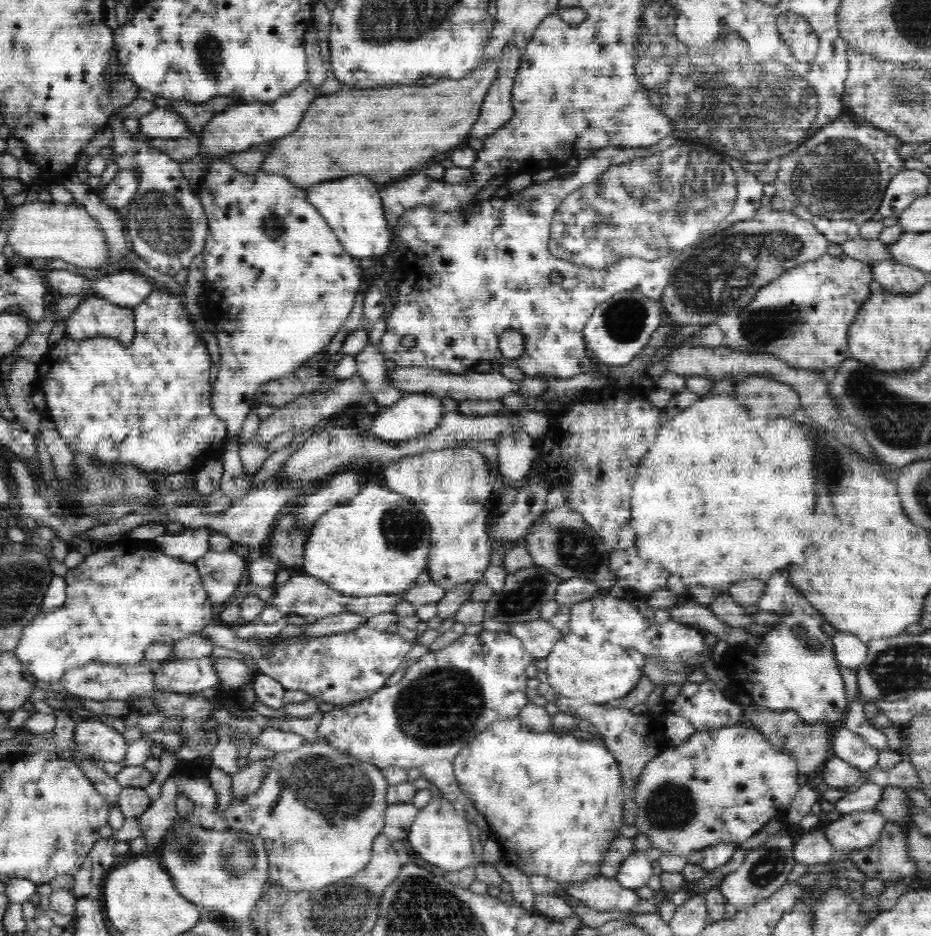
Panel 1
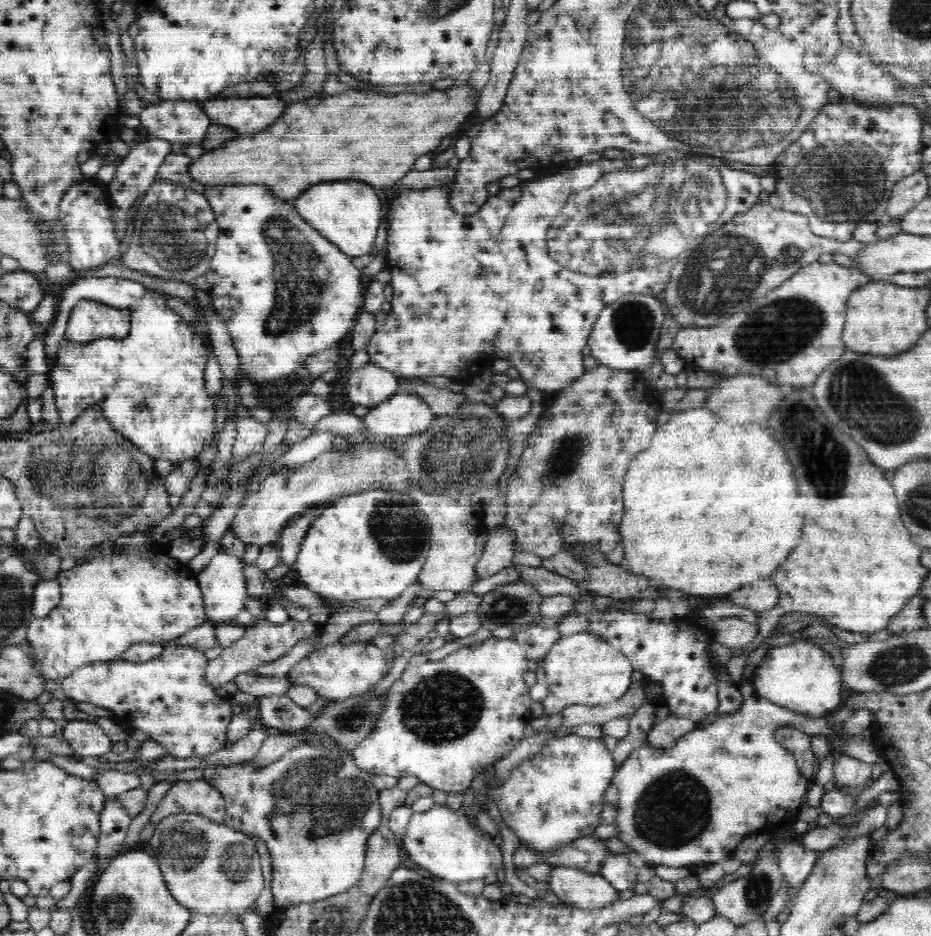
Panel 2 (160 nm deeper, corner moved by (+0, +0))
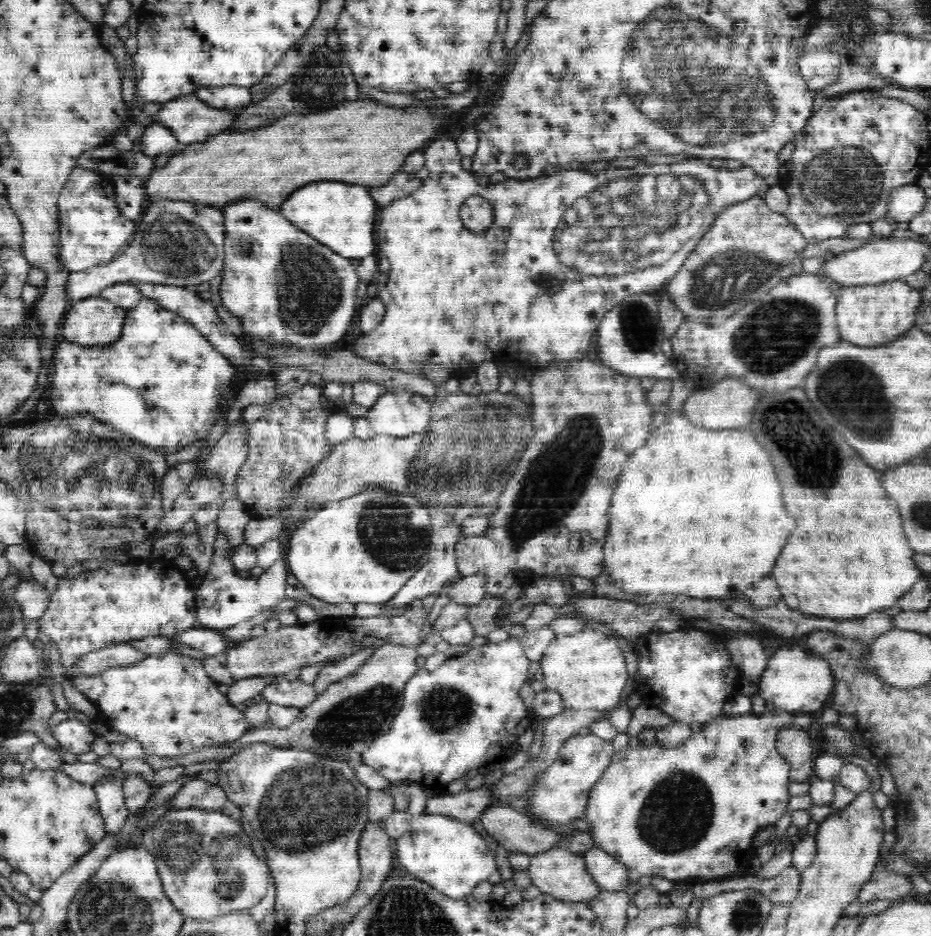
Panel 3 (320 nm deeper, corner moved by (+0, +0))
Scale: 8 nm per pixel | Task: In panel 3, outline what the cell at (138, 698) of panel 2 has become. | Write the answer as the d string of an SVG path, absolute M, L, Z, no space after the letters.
M177 653L147 655L140 662L128 666L108 667L96 672L96 690L82 690L92 700L94 714L120 734L137 740L145 754L183 757L209 746L234 742L250 730L246 715L228 702L227 695L220 692L217 683L206 673L202 660Z

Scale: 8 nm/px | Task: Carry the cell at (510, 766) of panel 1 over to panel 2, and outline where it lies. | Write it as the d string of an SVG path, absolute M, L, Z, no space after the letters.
M572 734L562 738L548 739L534 758L514 768L512 774L506 775L502 780L494 776L494 783L502 783L502 788L496 790L492 798L498 802L502 820L512 828L512 832L518 838L522 838L530 849L547 853L580 836L591 836L594 828L598 826L598 814L602 812L606 803L607 786L611 784L615 770L616 762L614 762L613 754L604 743L602 736L588 738Z

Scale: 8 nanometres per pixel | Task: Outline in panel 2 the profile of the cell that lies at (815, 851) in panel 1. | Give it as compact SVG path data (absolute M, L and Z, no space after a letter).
M801 843L778 846L777 851L784 883L790 890L789 898L794 899L796 891L811 873L816 859L821 857L822 852L805 850Z

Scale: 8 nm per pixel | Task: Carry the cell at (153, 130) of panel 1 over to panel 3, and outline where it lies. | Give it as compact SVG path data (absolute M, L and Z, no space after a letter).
M192 94L184 95L184 98L172 99L165 102L157 116L154 116L154 120L160 121L162 125L168 127L181 147L204 143L206 140L212 138L212 136L216 136L216 134L223 133L228 128L232 128L234 118L240 113L240 111L228 111L210 106Z

